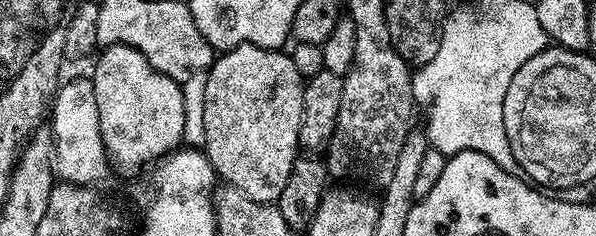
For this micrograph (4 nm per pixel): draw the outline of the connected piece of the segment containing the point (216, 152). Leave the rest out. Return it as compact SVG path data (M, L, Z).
M241 44L223 51L207 71L204 93L204 151L210 164L227 185L250 200L274 204L288 182L288 174L300 155L298 135L302 113L304 78L293 65L290 54L277 48Z

